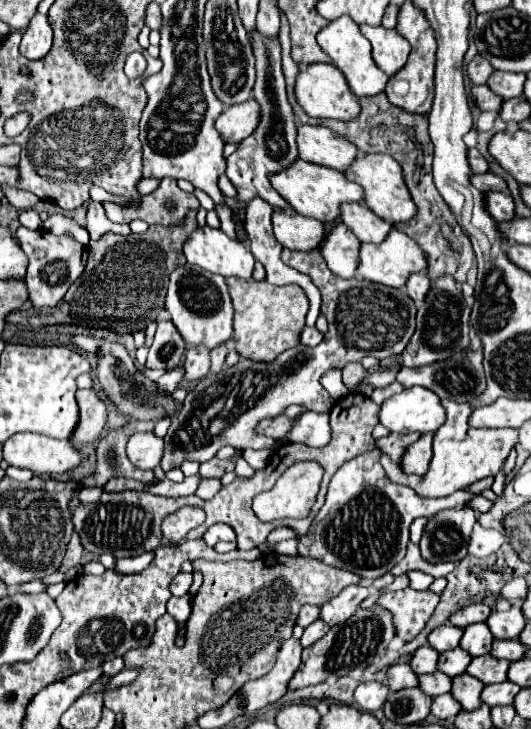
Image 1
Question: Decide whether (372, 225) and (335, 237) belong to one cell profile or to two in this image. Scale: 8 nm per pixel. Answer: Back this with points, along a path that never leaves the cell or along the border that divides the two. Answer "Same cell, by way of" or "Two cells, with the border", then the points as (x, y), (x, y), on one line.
Two cells, with the border (338, 220), (344, 222), (344, 224), (348, 226), (348, 228), (352, 230), (352, 232), (356, 235), (356, 238), (360, 239), (361, 243)

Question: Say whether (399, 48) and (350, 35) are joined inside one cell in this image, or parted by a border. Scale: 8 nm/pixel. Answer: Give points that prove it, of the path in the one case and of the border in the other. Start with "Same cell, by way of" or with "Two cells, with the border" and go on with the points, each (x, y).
Two cells, with the border (359, 25), (360, 32), (370, 41), (372, 58), (376, 66), (389, 77)

